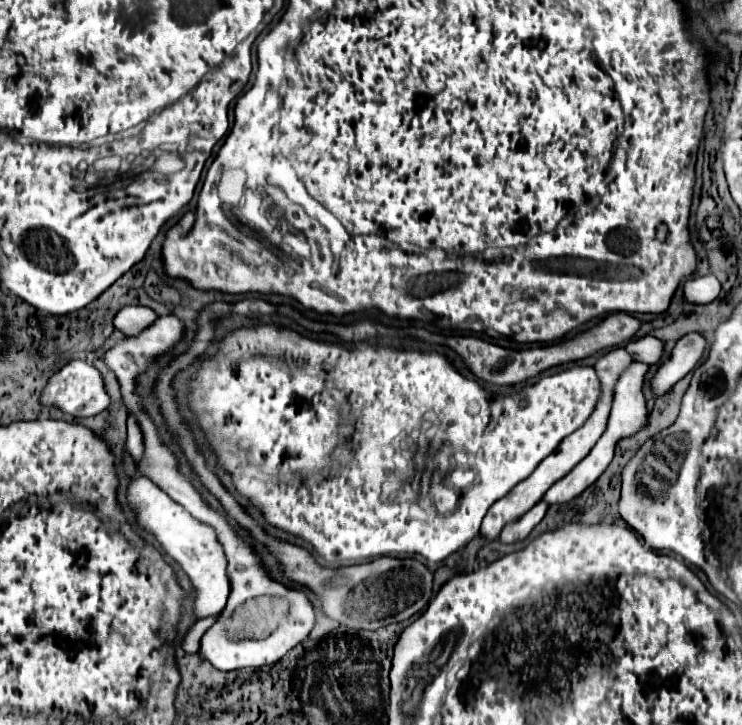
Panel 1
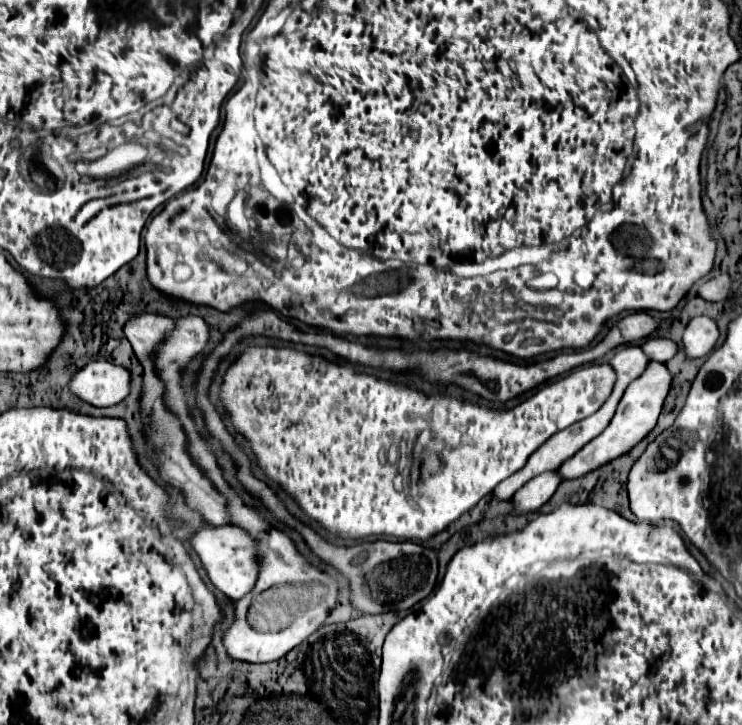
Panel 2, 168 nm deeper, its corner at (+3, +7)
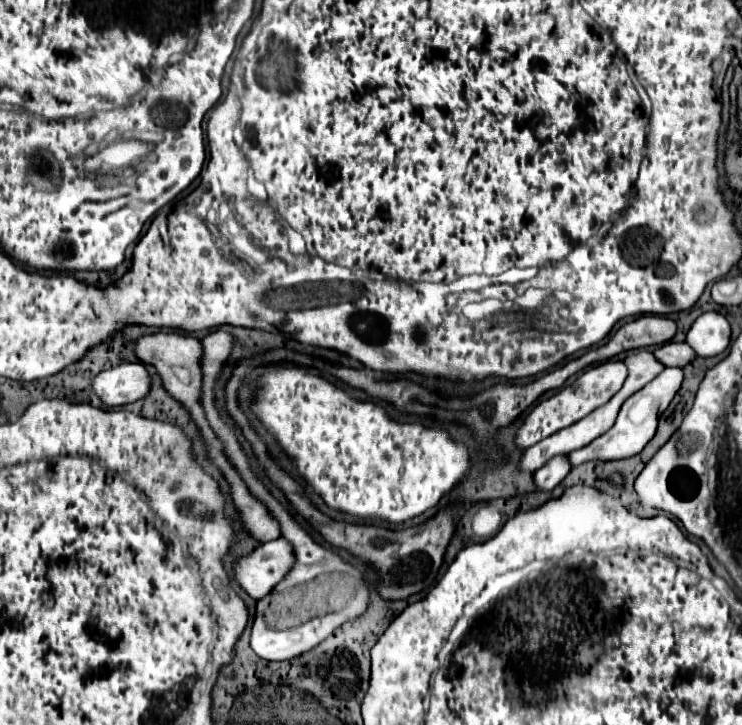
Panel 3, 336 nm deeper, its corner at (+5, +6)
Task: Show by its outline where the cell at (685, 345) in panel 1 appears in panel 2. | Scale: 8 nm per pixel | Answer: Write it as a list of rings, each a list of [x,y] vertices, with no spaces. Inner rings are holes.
[[[701,315],[689,321],[683,335],[683,345],[689,357],[705,357],[715,349],[717,339],[719,339],[717,323],[711,317]]]

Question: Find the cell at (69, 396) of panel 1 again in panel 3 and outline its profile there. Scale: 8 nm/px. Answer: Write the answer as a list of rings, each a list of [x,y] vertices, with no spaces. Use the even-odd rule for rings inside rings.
[[[121,364],[97,374],[93,390],[105,406],[123,406],[149,392],[149,372],[143,364]]]

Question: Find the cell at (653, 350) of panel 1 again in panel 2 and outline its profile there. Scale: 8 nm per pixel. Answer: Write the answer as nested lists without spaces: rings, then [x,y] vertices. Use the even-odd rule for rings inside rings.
[[[655,337],[655,339],[649,339],[647,343],[641,345],[641,349],[647,353],[647,357],[651,361],[659,361],[659,363],[667,363],[669,359],[673,359],[679,351],[677,343],[671,341],[671,339],[663,339],[663,337]]]

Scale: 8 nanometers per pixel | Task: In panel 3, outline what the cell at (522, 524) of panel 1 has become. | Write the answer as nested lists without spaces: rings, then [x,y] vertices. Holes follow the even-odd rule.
[[[557,456],[557,458],[551,458],[541,470],[533,474],[533,482],[537,490],[551,492],[569,474],[569,470],[571,470],[571,464],[567,456]]]

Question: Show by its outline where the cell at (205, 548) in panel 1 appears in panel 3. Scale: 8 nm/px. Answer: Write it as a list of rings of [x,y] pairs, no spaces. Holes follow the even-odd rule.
[[[285,538],[263,542],[233,562],[237,584],[255,600],[273,590],[293,566],[293,550]]]

